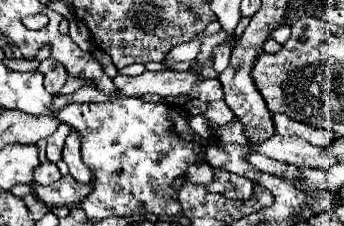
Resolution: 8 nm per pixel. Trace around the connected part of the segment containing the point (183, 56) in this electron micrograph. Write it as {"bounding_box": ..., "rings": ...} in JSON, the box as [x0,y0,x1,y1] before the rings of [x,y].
{"bounding_box":[166,38,202,62],"rings":[[[194,38],[192,42],[180,44],[168,54],[166,62],[190,62],[190,60],[194,60],[198,56],[200,46],[202,46],[202,40],[198,40],[198,38]]]}

